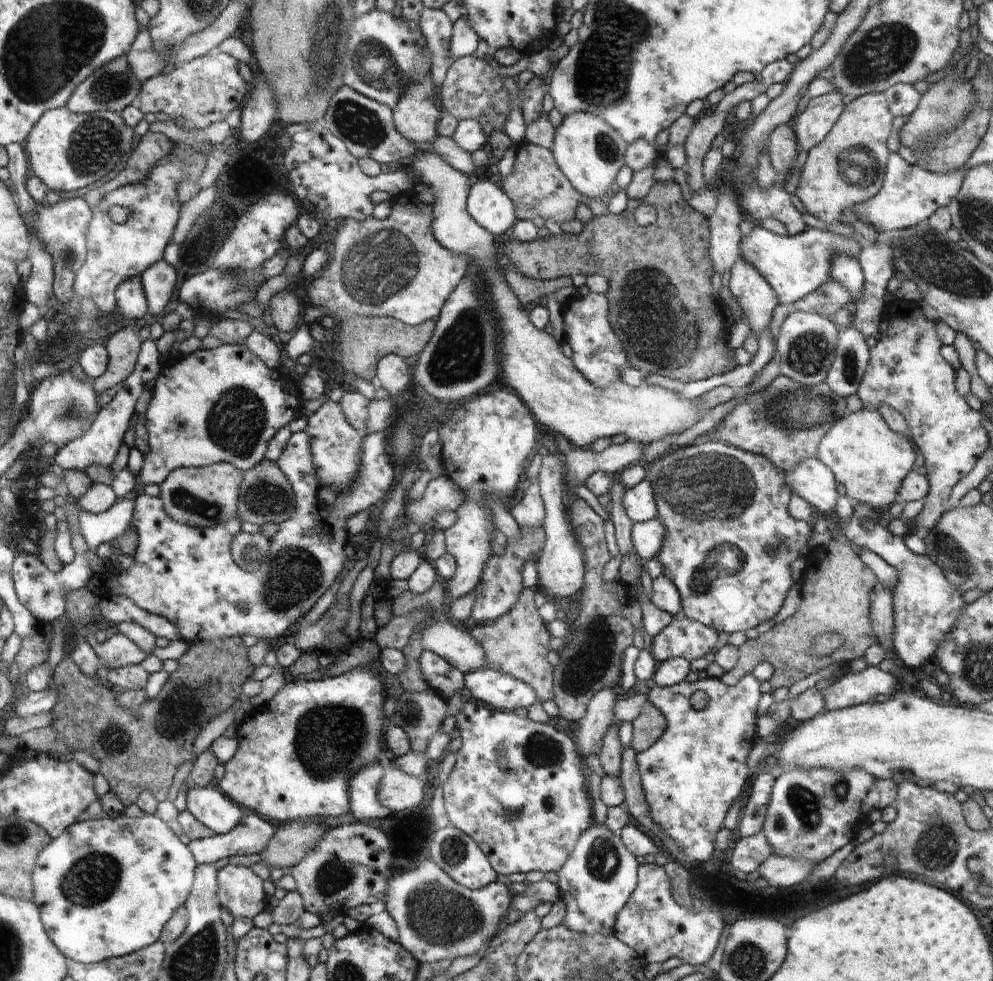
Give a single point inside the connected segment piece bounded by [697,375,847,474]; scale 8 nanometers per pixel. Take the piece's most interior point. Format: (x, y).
(785, 422)

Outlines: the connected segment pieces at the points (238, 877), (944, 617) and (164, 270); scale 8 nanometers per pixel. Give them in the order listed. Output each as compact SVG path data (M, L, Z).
M222 865L219 870L219 898L234 919L253 919L266 908L262 880L246 866Z
M854 502L854 513L848 526L842 526L840 532L850 543L867 547L877 553L887 564L899 571L897 586L893 592L895 632L894 650L898 662L912 670L924 668L934 660L935 649L951 632L963 604L961 595L955 587L947 582L946 575L930 559L916 555L908 550L903 537L894 536L889 528L882 526L879 517L882 512L874 511L865 505Z
M161 261L143 275L142 283L149 301L150 313L160 315L174 299L174 292L178 288L178 272L168 262Z

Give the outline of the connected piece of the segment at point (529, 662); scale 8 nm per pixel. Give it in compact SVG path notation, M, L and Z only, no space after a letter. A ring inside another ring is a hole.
M523 588L519 601L509 613L505 613L496 621L484 624L471 624L469 634L481 645L485 651L485 666L488 669L501 671L528 684L535 691L536 697L543 701L555 701L554 674L552 666L546 662L548 640L550 634L538 616L534 596L538 588Z

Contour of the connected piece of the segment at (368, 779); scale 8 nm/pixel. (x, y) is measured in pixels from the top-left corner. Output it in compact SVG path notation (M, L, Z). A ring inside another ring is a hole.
M369 765L349 779L350 811L356 816L356 820L382 820L394 814L379 798L382 777L382 766Z

